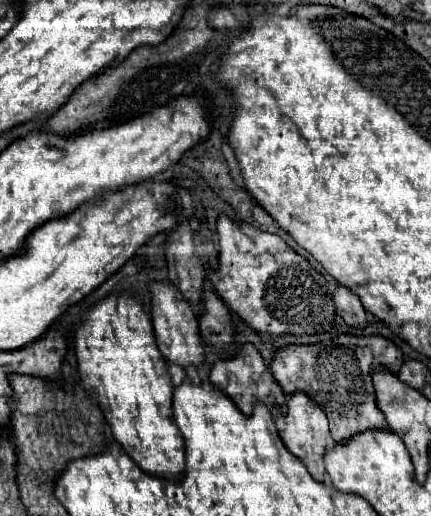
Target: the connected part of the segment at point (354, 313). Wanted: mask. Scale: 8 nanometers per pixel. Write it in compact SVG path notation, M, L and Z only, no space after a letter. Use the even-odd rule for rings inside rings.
M336 287L332 299L336 301L336 311L338 315L350 325L350 327L366 327L368 321L366 321L366 311L360 303L360 299L348 291L346 287Z

